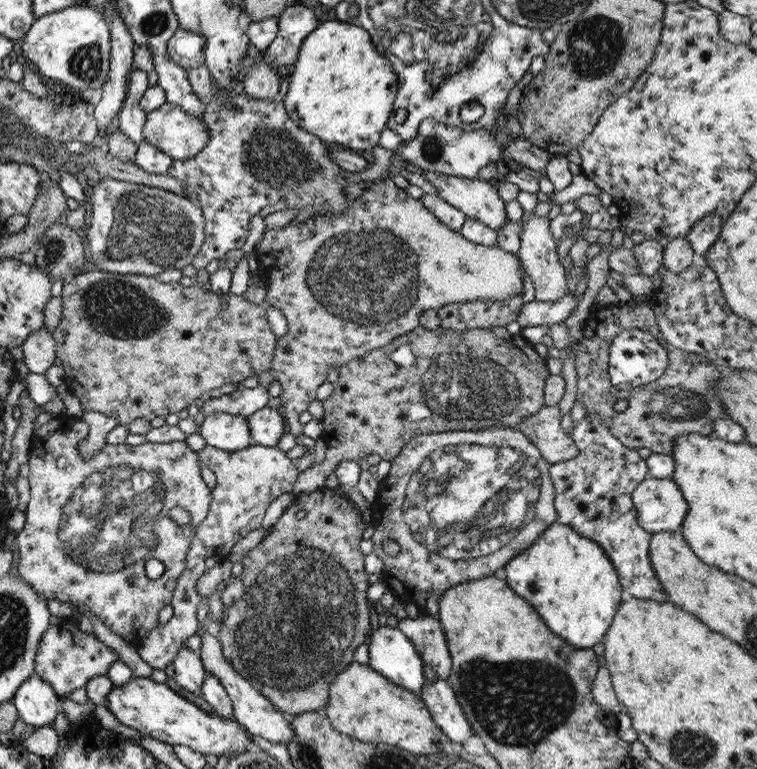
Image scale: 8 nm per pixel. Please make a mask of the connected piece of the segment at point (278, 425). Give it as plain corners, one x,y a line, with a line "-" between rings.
265,405
246,417
252,444
275,447
285,426
277,410

